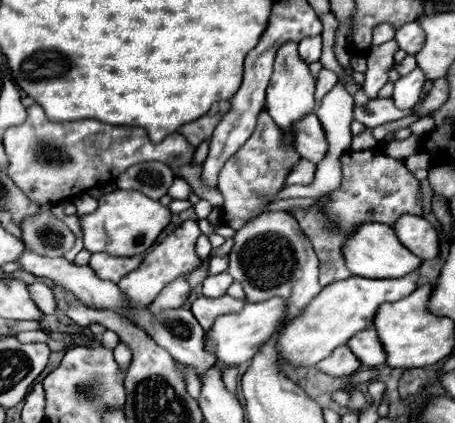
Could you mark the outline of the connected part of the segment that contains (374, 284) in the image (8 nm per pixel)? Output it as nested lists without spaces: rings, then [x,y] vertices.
[[[416,269],[400,279],[366,279],[352,275],[348,279],[326,285],[310,301],[304,313],[282,329],[278,337],[280,355],[292,365],[316,365],[318,361],[328,357],[332,349],[348,343],[356,333],[372,327],[374,315],[382,303],[390,303],[410,295],[418,287],[418,277],[420,271]]]

